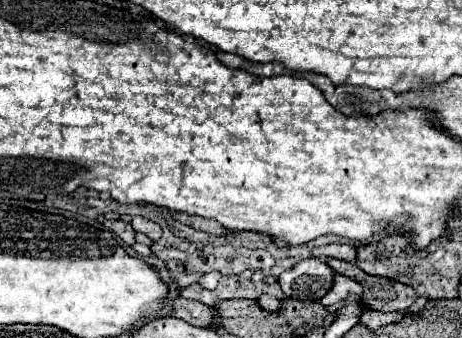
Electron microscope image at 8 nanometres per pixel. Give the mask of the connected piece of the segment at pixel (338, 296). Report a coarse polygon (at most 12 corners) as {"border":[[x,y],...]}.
{"border":[[335,273],[333,287],[319,303],[329,307],[351,295],[361,297],[357,281]]}

